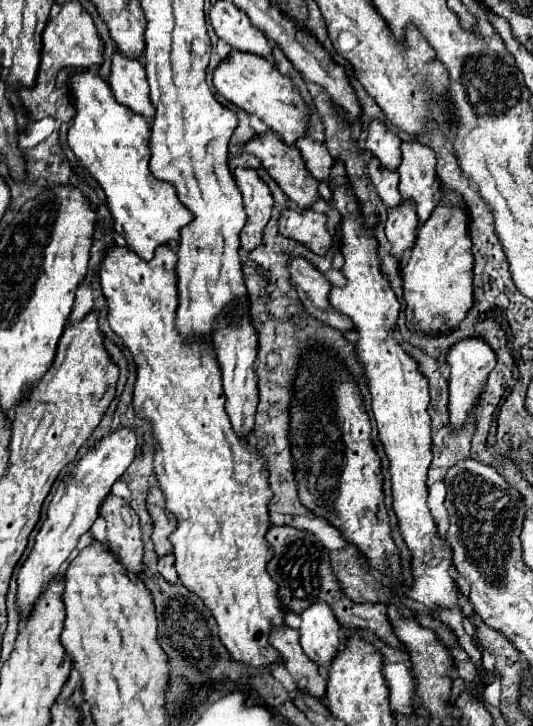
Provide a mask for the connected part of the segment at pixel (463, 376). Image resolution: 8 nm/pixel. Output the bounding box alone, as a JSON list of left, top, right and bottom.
[448,338,496,430]

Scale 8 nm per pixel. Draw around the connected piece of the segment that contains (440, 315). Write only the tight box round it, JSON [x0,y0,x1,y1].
[404,192,472,334]

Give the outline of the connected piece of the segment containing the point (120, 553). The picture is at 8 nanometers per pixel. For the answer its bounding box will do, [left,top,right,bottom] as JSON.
[100,494,144,578]

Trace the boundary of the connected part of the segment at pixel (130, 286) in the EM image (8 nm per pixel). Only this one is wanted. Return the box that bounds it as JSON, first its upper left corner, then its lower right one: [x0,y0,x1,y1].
[100,246,284,670]

